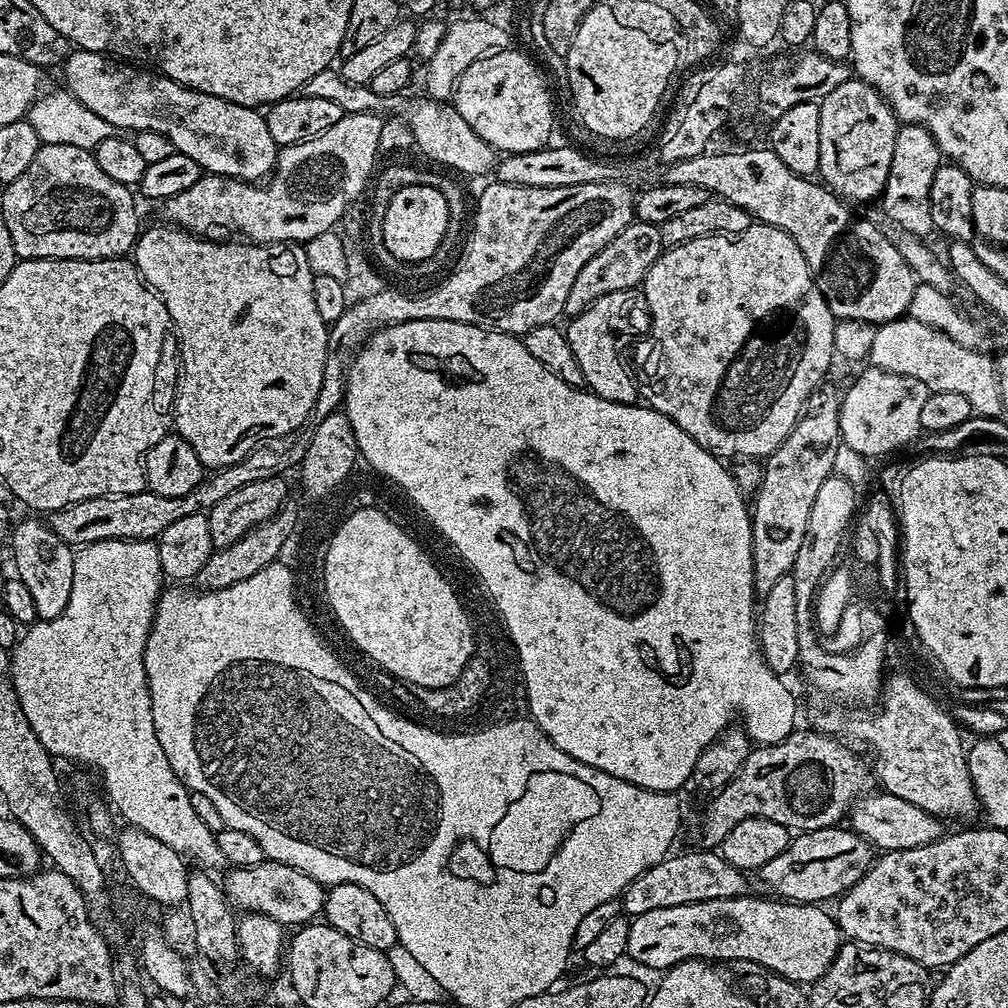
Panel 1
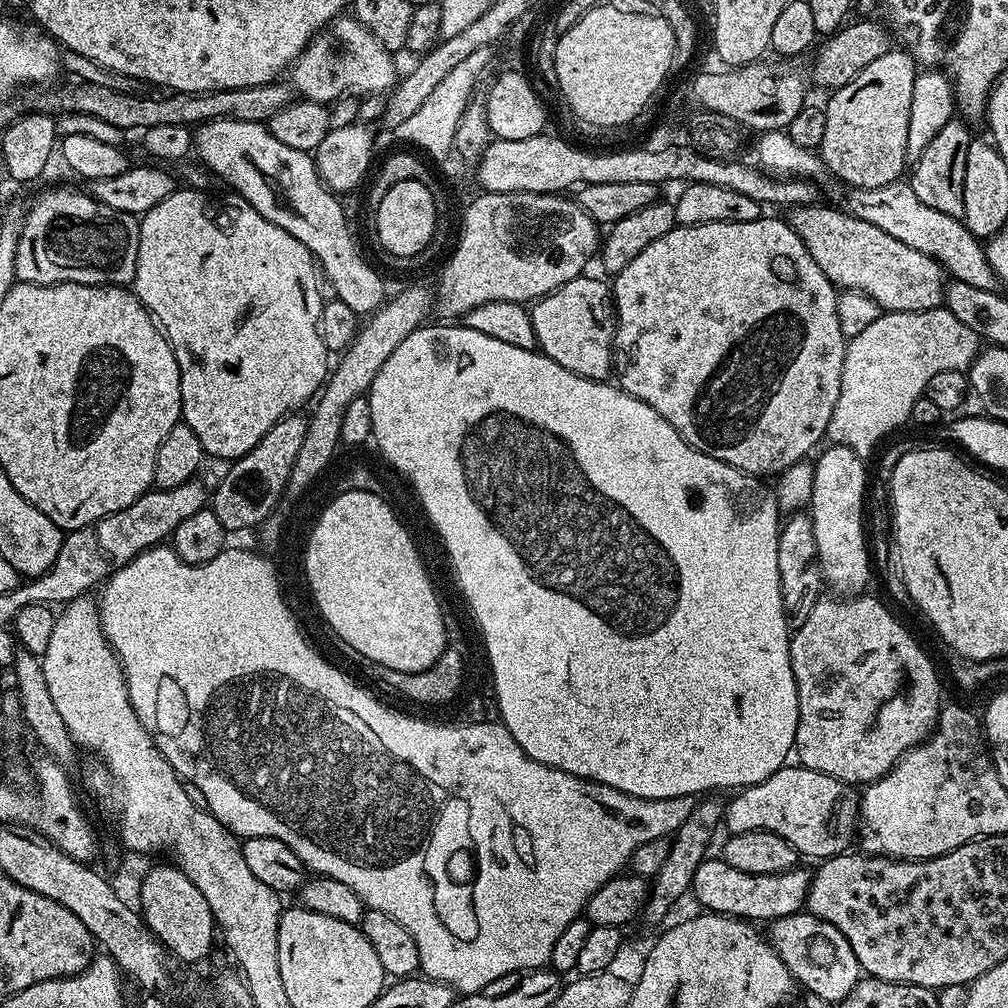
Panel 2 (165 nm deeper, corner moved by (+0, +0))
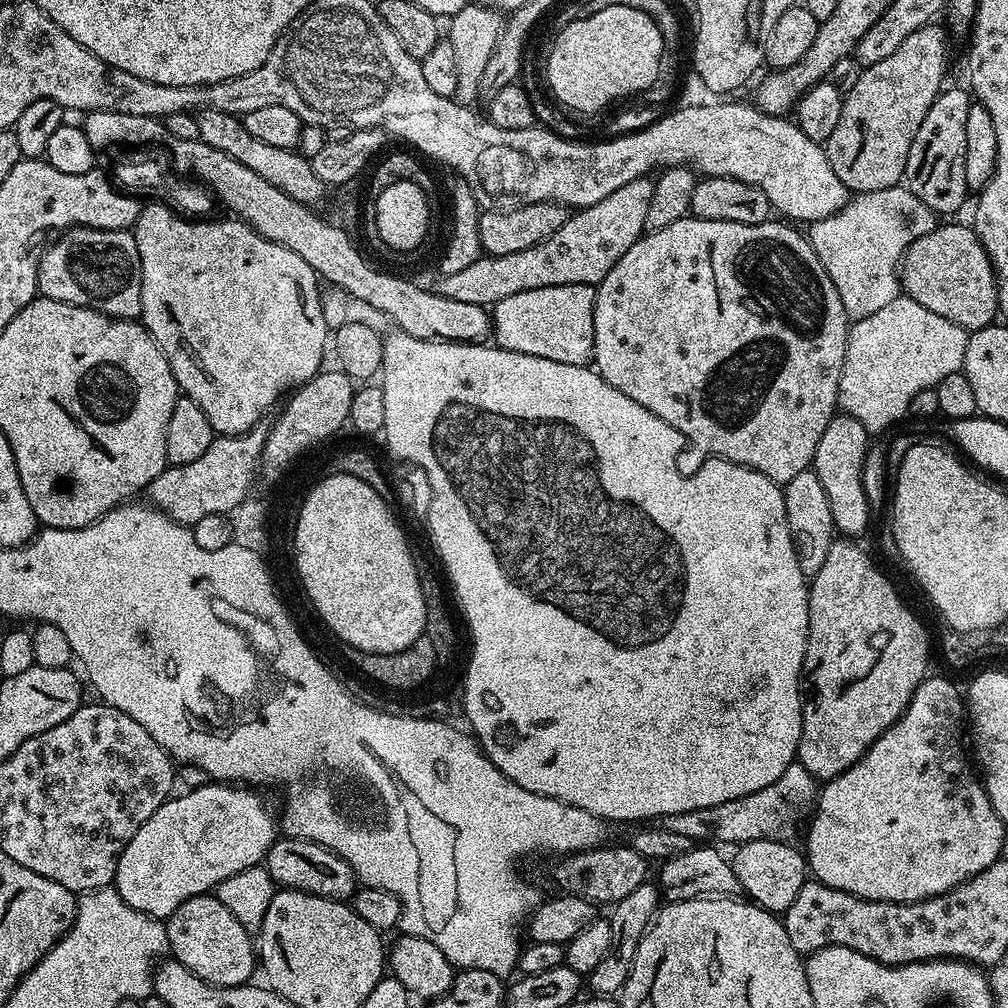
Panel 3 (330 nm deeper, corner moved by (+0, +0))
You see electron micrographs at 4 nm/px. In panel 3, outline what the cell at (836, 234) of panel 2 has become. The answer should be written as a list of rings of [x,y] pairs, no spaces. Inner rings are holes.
[[[940,222],[930,234],[918,237],[909,245],[902,259],[902,292],[918,302],[918,306],[934,310],[934,314],[962,326],[970,334],[977,332],[979,328],[987,328],[997,319],[1000,311],[996,271],[992,269],[990,258],[975,231],[964,224]]]

